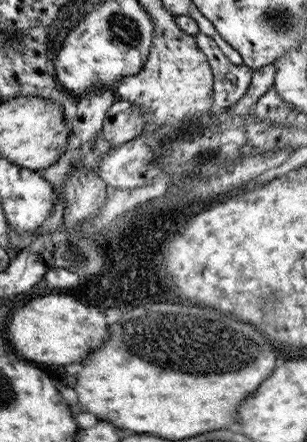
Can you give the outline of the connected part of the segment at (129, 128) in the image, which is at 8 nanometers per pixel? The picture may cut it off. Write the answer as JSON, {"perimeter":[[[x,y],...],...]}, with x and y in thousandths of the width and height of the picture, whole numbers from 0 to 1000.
{"perimeter":[[[391,226],[371,231],[352,249],[332,283],[332,301],[368,330],[427,319],[466,301],[476,274],[459,247],[443,244],[440,231]]]}

